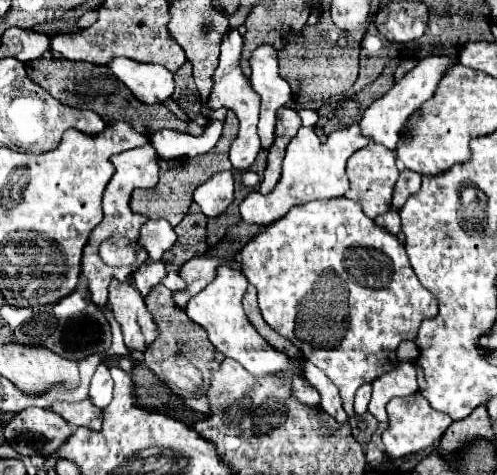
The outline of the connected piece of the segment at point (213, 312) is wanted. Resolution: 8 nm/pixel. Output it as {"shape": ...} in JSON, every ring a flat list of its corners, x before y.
{"shape":[[218,267,218,277,188,301,186,313,194,323,198,323,200,327,206,329,210,343,220,353,224,353,226,357,238,361,252,375,288,373,292,369,290,361,282,353,276,353,256,333,256,329,252,327,252,323,248,321,246,313,242,309,242,295,244,295,246,287,248,287,248,281,240,271,234,271,230,267]]}

